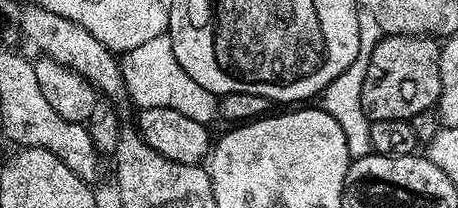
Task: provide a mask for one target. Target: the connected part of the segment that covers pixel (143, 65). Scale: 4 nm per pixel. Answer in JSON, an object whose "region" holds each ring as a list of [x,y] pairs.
{"region":[[[168,34],[159,38],[151,38],[151,42],[143,42],[143,46],[135,46],[135,50],[124,53],[120,57],[121,77],[125,82],[127,96],[137,103],[138,109],[167,106],[167,110],[179,110],[186,118],[195,118],[195,122],[209,126],[212,120],[218,119],[218,97],[211,90],[203,90],[183,66],[179,66],[179,58],[175,58],[173,43]]]}

